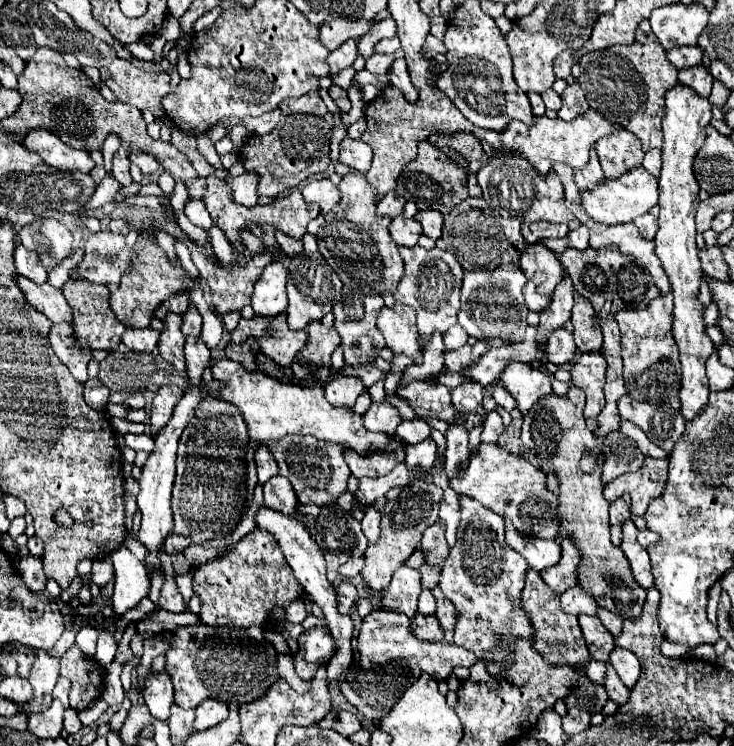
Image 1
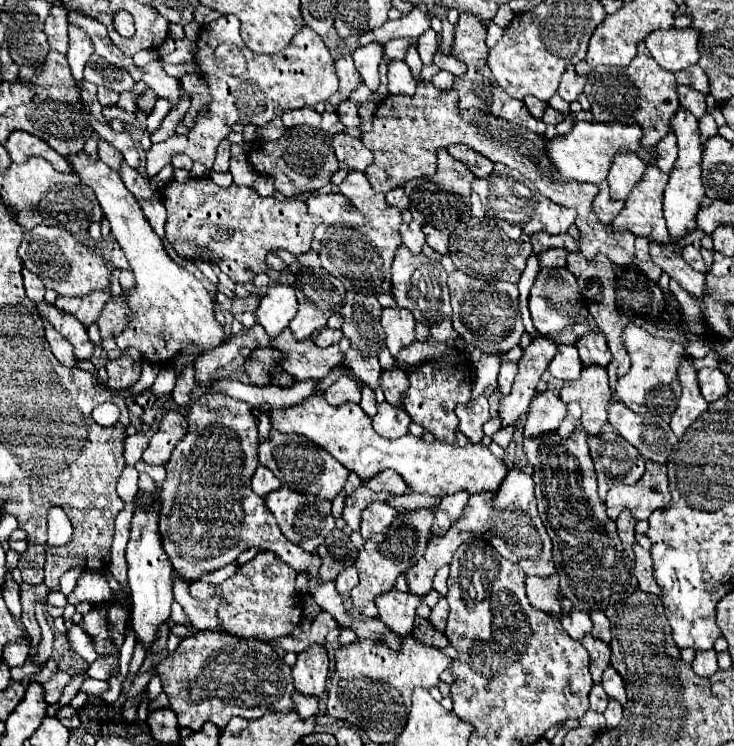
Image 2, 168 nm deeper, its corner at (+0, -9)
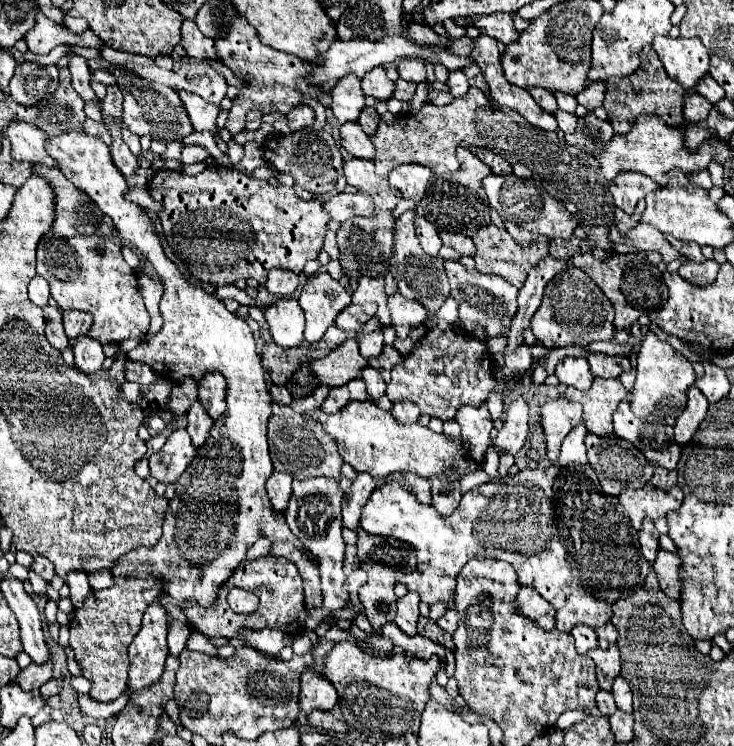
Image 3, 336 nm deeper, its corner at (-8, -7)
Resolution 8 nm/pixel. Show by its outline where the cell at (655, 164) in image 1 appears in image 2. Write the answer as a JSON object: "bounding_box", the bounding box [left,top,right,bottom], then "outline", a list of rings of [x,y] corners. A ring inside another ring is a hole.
{"bounding_box":[656,132,678,172],"outline":[[[674,132],[666,134],[666,138],[662,138],[658,142],[656,150],[658,150],[658,162],[656,162],[656,166],[662,172],[670,172],[672,166],[674,166],[674,162],[676,162],[676,158],[678,158],[678,144],[676,144]]]}

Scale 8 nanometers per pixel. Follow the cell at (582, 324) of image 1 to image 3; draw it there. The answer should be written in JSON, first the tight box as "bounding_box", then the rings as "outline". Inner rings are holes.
{"bounding_box":[588,354,630,378],"outline":[[[588,354],[588,364],[594,376],[600,378],[618,378],[622,372],[630,370],[630,360],[626,356],[610,356],[610,354]]]}

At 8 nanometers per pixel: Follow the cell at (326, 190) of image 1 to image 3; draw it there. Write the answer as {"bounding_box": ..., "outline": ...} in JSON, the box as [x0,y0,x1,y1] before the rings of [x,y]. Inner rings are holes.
{"bounding_box":[322,192,374,222],"outline":[[[362,192],[332,194],[328,200],[322,202],[322,208],[338,222],[346,222],[354,216],[366,216],[366,218],[374,216],[374,204],[370,196]]]}

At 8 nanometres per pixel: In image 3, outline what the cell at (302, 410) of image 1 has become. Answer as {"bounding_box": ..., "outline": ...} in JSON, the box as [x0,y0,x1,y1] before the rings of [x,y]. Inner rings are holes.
{"bounding_box":[304,400,482,480],"outline":[[[354,400],[342,408],[342,412],[326,414],[322,408],[304,412],[306,418],[318,420],[330,436],[334,436],[338,444],[338,452],[354,470],[368,472],[376,480],[384,480],[390,472],[416,472],[418,476],[430,480],[434,474],[446,474],[446,472],[458,472],[460,476],[478,472],[482,468],[480,462],[470,460],[466,448],[466,442],[462,438],[452,438],[446,434],[436,434],[430,428],[424,428],[420,424],[398,424],[394,422],[392,414],[382,410],[370,400]]]}

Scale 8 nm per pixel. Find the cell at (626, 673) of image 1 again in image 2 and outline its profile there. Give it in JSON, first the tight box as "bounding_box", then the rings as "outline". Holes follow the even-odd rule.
{"bounding_box":[602,666,626,706],"outline":[[[612,666],[606,668],[606,674],[602,676],[602,686],[604,686],[606,694],[608,694],[612,700],[620,702],[622,706],[626,704],[626,688],[624,688],[624,682],[622,682],[620,674],[618,674]]]}

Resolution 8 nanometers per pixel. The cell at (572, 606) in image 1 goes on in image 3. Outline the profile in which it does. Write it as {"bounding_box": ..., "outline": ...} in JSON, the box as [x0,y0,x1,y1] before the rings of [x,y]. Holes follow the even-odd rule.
{"bounding_box":[572,624,598,654],"outline":[[[576,624],[572,628],[572,636],[576,640],[576,650],[578,654],[586,654],[588,650],[596,648],[598,638],[596,638],[596,628],[588,626],[588,624]]]}

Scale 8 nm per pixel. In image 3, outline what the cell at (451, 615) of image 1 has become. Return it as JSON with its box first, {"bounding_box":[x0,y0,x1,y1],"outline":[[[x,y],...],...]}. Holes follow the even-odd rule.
{"bounding_box":[436,608,458,634],"outline":[[[448,608],[448,610],[446,610],[446,614],[438,618],[438,622],[436,622],[436,624],[438,624],[442,630],[446,630],[446,632],[450,632],[450,634],[452,634],[452,632],[456,630],[456,622],[458,622],[458,612],[456,612],[454,608]]]}

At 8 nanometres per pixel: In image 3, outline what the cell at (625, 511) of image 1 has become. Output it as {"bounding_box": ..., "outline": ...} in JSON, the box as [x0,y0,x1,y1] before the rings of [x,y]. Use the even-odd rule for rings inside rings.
{"bounding_box":[638,520,658,562],"outline":[[[644,520],[642,522],[642,528],[638,532],[638,538],[640,538],[640,548],[642,548],[642,554],[648,562],[654,562],[656,558],[656,550],[658,550],[658,530],[654,528],[654,522],[652,520]]]}

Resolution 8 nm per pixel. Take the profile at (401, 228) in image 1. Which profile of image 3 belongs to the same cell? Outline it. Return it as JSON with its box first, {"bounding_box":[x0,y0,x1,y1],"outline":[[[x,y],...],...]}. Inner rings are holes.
{"bounding_box":[414,214,442,256],"outline":[[[420,214],[414,218],[414,226],[416,226],[416,234],[420,238],[420,244],[422,244],[424,252],[430,254],[430,256],[438,256],[438,250],[442,246],[438,230],[426,218],[422,218]]]}

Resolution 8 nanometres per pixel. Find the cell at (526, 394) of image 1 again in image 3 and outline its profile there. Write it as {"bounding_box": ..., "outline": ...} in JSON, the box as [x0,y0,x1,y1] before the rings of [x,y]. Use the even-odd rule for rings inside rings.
{"bounding_box":[540,398,582,462],"outline":[[[566,398],[550,400],[540,408],[540,426],[546,440],[546,452],[550,462],[558,460],[562,440],[580,422],[582,422],[582,406]]]}

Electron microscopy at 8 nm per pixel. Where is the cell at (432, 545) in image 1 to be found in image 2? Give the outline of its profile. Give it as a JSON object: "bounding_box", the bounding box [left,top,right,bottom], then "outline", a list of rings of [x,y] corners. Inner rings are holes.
{"bounding_box":[432,508,450,534],"outline":[[[434,508],[434,524],[432,524],[432,534],[446,534],[446,530],[450,528],[450,520],[448,514],[442,512],[440,508]]]}

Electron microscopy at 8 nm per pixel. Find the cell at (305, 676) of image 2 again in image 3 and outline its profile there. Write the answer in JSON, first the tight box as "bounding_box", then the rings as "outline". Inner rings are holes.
{"bounding_box":[300,668,338,712],"outline":[[[306,668],[300,676],[300,708],[302,712],[312,712],[316,708],[320,710],[332,710],[338,702],[338,694],[334,692],[334,686],[314,668]]]}

